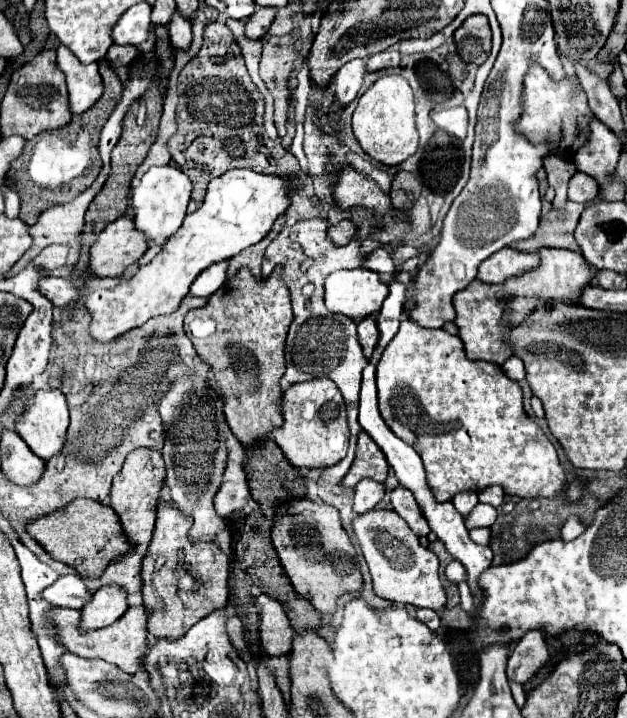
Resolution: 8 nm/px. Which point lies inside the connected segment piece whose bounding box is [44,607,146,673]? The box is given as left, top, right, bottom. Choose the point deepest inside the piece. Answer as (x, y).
(123, 643)

